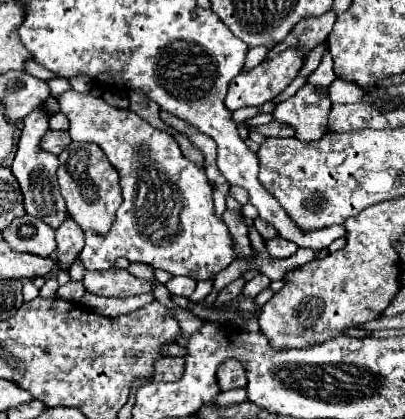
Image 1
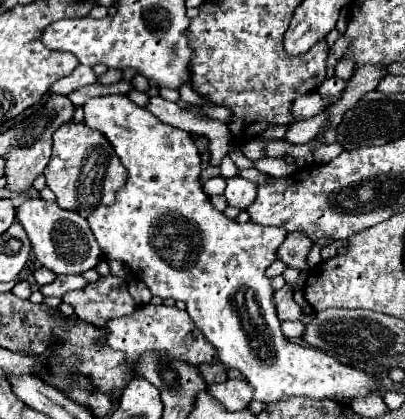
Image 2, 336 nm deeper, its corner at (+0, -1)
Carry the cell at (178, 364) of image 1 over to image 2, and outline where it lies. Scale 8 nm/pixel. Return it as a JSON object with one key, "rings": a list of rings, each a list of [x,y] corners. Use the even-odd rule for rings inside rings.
{"rings":[[[222,362],[216,364],[202,364],[200,374],[206,384],[216,384],[216,382],[226,382],[228,380],[228,368]]]}

